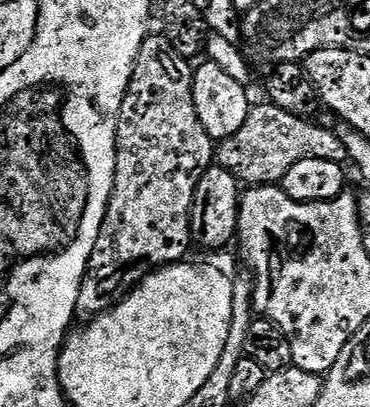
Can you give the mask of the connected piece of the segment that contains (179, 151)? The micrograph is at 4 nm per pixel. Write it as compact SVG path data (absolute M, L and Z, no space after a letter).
M156 34L152 40L151 37L144 39L141 50L137 54L135 69L131 75L131 81L127 87L125 98L121 102L119 121L115 127L115 181L113 182L113 190L107 203L107 213L101 222L101 230L97 234L97 242L93 246L93 254L87 263L87 272L83 276L83 282L89 282L91 286L99 278L117 278L120 275L119 271L133 264L155 264L151 266L178 264L188 259L187 251L193 248L191 238L191 207L195 201L195 191L201 182L201 178L207 173L208 168L212 167L213 161L216 159L217 144L205 130L205 126L201 126L201 122L197 118L197 110L193 102L193 90L191 89L193 68L192 65L189 66L187 64L190 63L184 57L178 56L171 49L171 43L159 34Z

